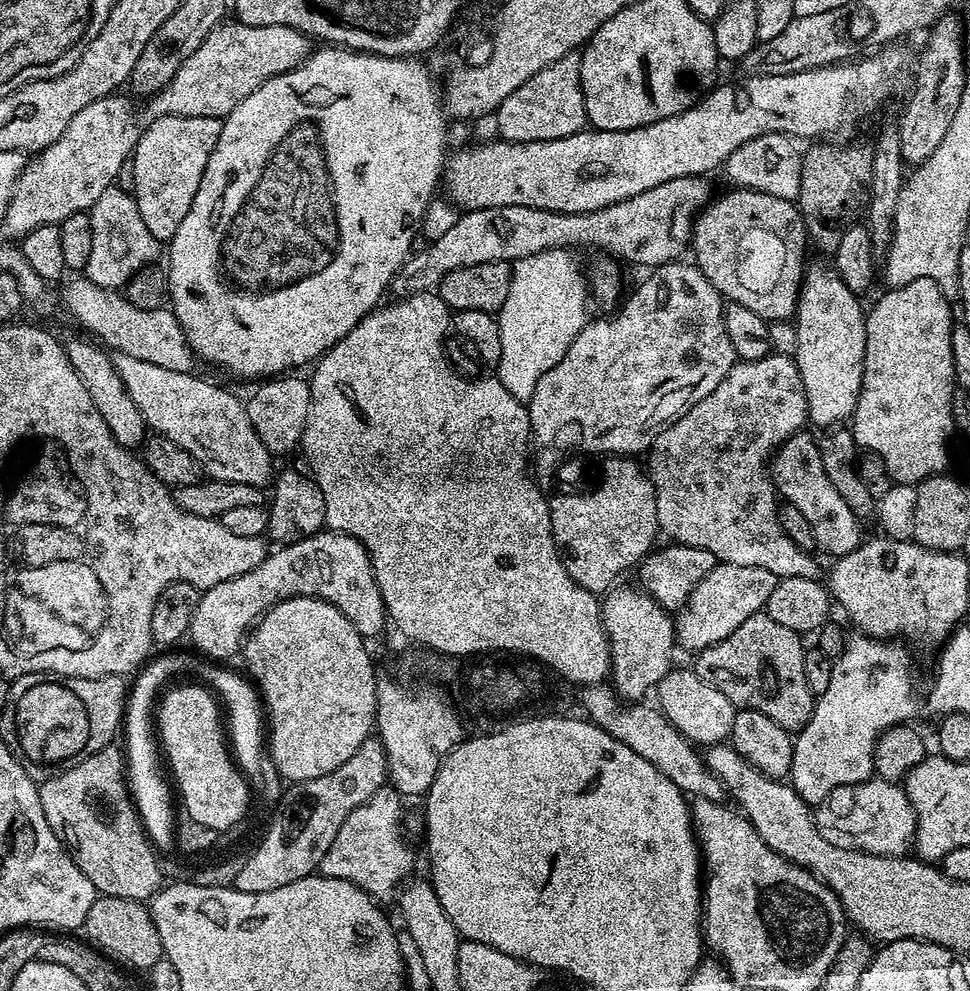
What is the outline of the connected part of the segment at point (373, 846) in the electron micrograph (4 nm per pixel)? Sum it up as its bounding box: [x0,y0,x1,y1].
[319,786,413,902]

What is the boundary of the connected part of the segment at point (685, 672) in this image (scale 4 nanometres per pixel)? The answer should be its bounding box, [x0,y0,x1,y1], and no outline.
[655,667,738,744]

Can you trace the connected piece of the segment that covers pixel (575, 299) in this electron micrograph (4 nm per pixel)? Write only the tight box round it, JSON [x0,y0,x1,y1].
[495,248,590,402]

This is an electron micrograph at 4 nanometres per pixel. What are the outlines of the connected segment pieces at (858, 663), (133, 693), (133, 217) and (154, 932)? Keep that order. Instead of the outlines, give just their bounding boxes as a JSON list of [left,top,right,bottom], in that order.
[[790,635,916,806],[126,650,192,850],[83,186,162,289],[82,895,165,970]]

